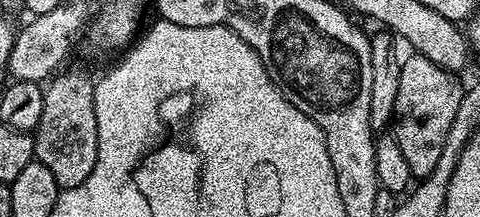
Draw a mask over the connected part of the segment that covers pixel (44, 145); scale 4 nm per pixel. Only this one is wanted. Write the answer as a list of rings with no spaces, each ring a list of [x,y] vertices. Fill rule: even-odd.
[[[66,71],[55,74],[45,84],[42,96],[44,109],[40,109],[40,121],[34,128],[34,158],[56,177],[59,189],[78,187],[88,181],[88,173],[96,166],[98,156],[98,126],[94,103],[95,80],[86,71]]]

